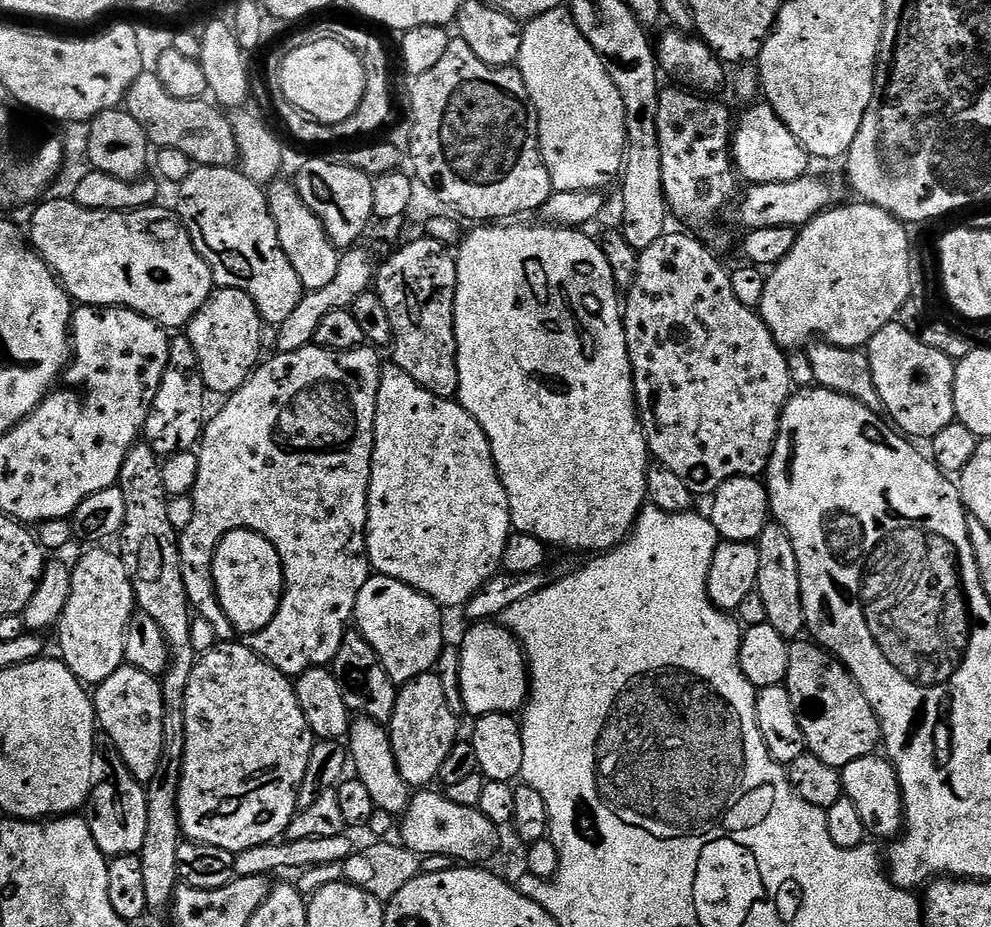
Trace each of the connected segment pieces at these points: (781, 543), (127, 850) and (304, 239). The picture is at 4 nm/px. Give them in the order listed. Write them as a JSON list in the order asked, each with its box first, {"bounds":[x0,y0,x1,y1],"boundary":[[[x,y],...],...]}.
[{"bounds":[755,522,806,642],"boundary":[[[770,522],[762,530],[760,539],[755,541],[758,550],[758,582],[756,592],[766,606],[767,623],[778,630],[784,639],[792,642],[803,637],[806,632],[804,607],[802,606],[802,586],[798,574],[798,558],[794,558],[794,546],[782,525]]]},{"bounds":[86,750,148,857],"boundary":[[[114,750],[107,751],[97,751],[92,762],[92,790],[86,801],[88,829],[105,857],[135,856],[146,838],[148,794],[145,785],[132,777],[123,758]]]},{"bounds":[266,178,341,293],"boundary":[[[277,178],[266,188],[268,209],[274,218],[274,226],[278,226],[278,242],[286,258],[290,258],[290,266],[294,266],[294,274],[298,274],[298,282],[302,282],[305,293],[322,290],[322,286],[328,285],[334,274],[338,274],[341,249],[333,244],[322,224],[302,202],[295,183],[284,179]]]}]

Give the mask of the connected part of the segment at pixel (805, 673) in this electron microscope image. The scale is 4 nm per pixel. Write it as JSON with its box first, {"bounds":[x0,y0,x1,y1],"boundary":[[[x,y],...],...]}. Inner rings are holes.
{"bounds":[783,638,882,770],"boundary":[[[804,638],[789,643],[788,673],[783,687],[787,688],[790,694],[790,706],[794,706],[798,726],[802,726],[807,751],[815,754],[822,762],[826,762],[826,766],[843,770],[850,762],[858,762],[858,758],[866,758],[877,751],[882,740],[878,718],[870,702],[866,702],[866,694],[862,694],[856,679],[828,649]]]}

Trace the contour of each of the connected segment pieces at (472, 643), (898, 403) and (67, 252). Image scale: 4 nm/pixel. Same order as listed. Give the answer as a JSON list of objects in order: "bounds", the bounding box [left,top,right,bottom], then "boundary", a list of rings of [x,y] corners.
[{"bounds":[458,622,530,718],"boundary":[[[476,622],[458,644],[460,650],[460,693],[464,712],[479,718],[504,712],[516,714],[523,709],[530,687],[526,657],[520,641],[500,622]]]},{"bounds":[866,322,956,438],"boundary":[[[893,322],[882,326],[882,330],[878,330],[878,334],[874,334],[874,338],[869,340],[866,345],[866,351],[880,404],[888,411],[887,419],[901,433],[912,438],[917,438],[916,436],[933,438],[944,427],[956,420],[954,390],[952,389],[956,377],[956,364],[949,356],[942,354],[942,350],[934,350],[930,346],[926,346],[915,331],[911,332],[910,329],[903,328],[900,322]]]},{"bounds":[30,198,214,330],"boundary":[[[65,198],[65,200],[47,200],[45,199],[35,209],[37,212],[32,216],[30,244],[34,251],[46,261],[48,269],[56,275],[57,280],[63,284],[64,289],[67,290],[69,296],[72,297],[77,305],[91,306],[93,308],[129,308],[146,318],[150,318],[165,330],[184,330],[187,329],[188,323],[194,318],[194,314],[198,314],[198,310],[202,310],[204,303],[212,297],[214,281],[210,266],[198,254],[198,250],[194,246],[190,234],[184,228],[184,224],[180,221],[179,215],[172,213],[171,216],[166,209],[160,208],[161,206],[139,208],[133,212],[91,212],[82,206],[78,206],[75,200],[71,198]]]}]

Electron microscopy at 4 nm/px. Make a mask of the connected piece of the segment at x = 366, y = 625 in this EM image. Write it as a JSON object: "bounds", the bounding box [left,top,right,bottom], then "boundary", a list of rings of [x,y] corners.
{"bounds":[354,574,446,686],"boundary":[[[372,574],[362,586],[362,590],[358,590],[354,628],[372,647],[374,654],[380,659],[380,665],[386,670],[392,683],[403,686],[409,684],[414,678],[431,673],[437,662],[440,661],[440,651],[446,647],[444,620],[440,615],[442,615],[440,605],[435,604],[430,597],[422,595],[418,590],[414,590],[389,576]]]}

